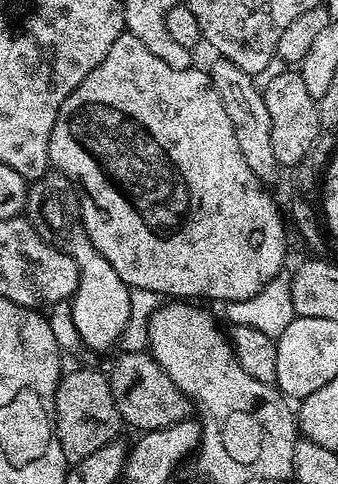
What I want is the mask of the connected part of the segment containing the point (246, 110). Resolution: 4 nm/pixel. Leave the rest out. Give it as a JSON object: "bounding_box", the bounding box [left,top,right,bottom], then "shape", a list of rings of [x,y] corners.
{"bounding_box":[208,59,280,183],"shape":[[[214,59],[208,65],[212,79],[212,87],[216,87],[216,95],[220,95],[220,103],[224,103],[224,111],[228,111],[228,119],[232,119],[232,131],[236,131],[236,143],[240,146],[240,155],[248,162],[248,167],[264,183],[271,183],[278,177],[280,166],[276,154],[272,152],[272,118],[268,115],[268,103],[264,103],[262,90],[256,87],[253,76],[231,61]]]}

